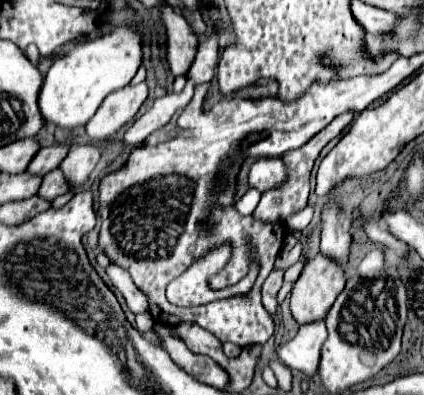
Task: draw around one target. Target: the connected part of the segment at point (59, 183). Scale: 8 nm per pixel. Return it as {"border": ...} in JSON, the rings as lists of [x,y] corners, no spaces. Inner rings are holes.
{"border":[[[60,168],[48,172],[44,178],[42,178],[42,186],[38,190],[38,196],[42,196],[44,200],[54,200],[56,196],[60,194],[66,194],[70,188],[68,188],[68,182],[64,178],[64,174],[60,172]]]}

